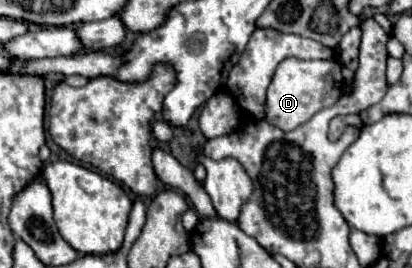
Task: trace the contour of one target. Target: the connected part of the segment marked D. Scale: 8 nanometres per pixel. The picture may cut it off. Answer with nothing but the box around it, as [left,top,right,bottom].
[265,58,343,130]

